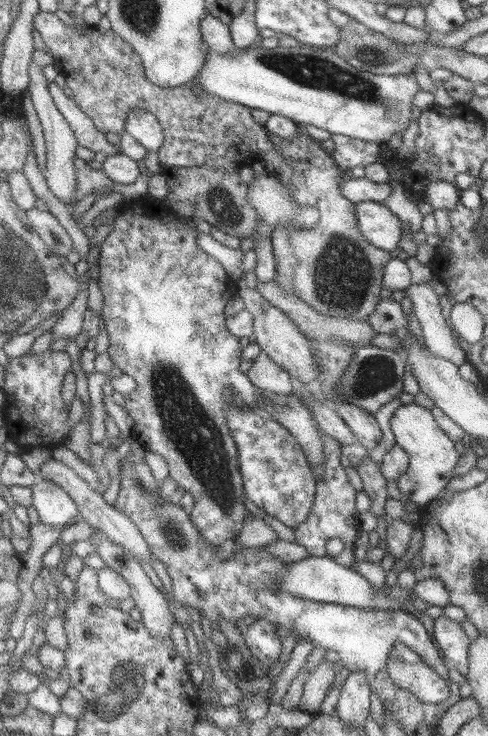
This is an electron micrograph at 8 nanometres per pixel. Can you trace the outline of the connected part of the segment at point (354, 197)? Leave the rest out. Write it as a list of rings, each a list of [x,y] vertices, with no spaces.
[[[344,174],[339,182],[343,197],[355,204],[358,202],[377,202],[384,204],[388,201],[391,188],[387,183],[376,183],[366,178],[354,178],[349,174]]]

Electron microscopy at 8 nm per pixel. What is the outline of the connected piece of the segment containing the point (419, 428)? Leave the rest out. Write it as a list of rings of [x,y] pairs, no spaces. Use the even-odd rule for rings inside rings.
[[[417,404],[399,405],[389,420],[390,432],[394,442],[408,457],[407,469],[395,480],[395,486],[419,507],[427,505],[442,492],[452,477],[452,471],[458,462],[457,450],[454,443],[436,426],[436,422],[429,410]]]

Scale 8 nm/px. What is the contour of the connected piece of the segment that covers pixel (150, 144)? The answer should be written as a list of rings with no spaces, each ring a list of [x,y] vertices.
[[[129,110],[125,115],[125,133],[135,138],[146,151],[159,154],[163,144],[161,125],[153,114],[145,110]]]

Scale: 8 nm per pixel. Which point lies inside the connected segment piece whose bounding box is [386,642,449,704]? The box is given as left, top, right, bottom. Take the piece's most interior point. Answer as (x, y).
(405, 669)

